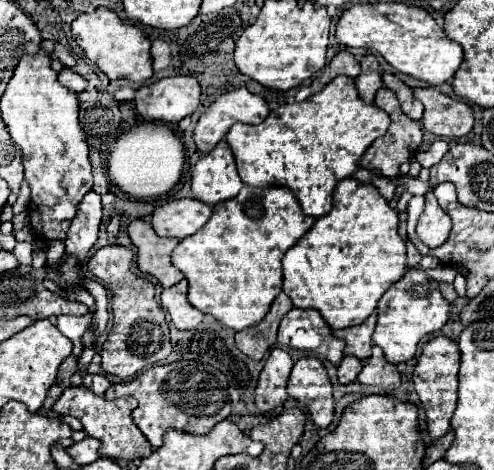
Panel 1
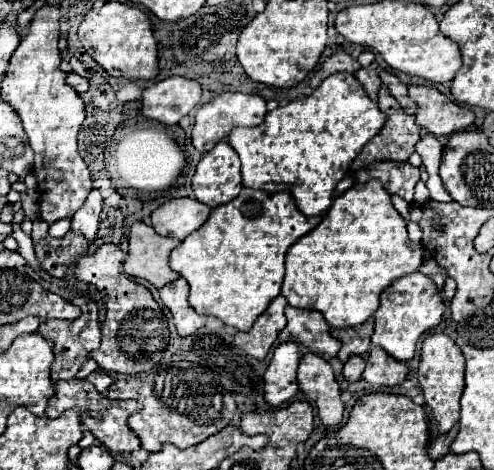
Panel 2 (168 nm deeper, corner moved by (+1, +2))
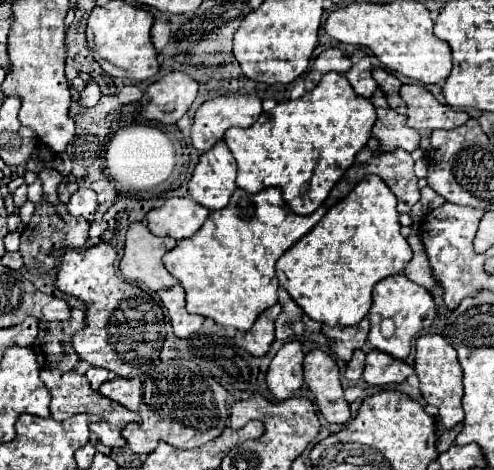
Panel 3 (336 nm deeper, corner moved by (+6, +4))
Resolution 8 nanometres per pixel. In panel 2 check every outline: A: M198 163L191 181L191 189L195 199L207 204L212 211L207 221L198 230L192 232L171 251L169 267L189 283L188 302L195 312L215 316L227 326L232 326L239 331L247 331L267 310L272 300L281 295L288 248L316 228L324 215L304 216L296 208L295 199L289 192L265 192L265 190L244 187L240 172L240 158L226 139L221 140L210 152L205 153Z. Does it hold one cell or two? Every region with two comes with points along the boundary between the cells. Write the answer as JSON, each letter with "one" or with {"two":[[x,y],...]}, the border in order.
{"A":{"two":[[244,187],[229,202],[212,209]]}}

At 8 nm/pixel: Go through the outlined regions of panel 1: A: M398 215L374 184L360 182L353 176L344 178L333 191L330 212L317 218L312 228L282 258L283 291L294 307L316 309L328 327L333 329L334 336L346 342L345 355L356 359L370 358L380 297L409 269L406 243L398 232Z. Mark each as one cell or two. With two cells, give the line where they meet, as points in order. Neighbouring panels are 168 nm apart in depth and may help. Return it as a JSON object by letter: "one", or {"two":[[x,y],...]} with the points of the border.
{"A":{"two":[[375,310],[359,323],[348,327],[336,328],[333,331]]}}

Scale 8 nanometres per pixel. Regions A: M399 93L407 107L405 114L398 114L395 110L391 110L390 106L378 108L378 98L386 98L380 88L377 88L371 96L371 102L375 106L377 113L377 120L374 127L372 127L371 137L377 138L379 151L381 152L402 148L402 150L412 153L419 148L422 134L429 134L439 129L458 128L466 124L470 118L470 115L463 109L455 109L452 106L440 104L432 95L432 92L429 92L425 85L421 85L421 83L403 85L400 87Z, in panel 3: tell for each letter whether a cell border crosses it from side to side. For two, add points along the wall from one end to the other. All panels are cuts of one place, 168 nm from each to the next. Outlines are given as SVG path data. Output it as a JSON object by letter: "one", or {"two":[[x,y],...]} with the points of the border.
{"A":{"two":[[406,113],[406,122],[422,133]]}}

